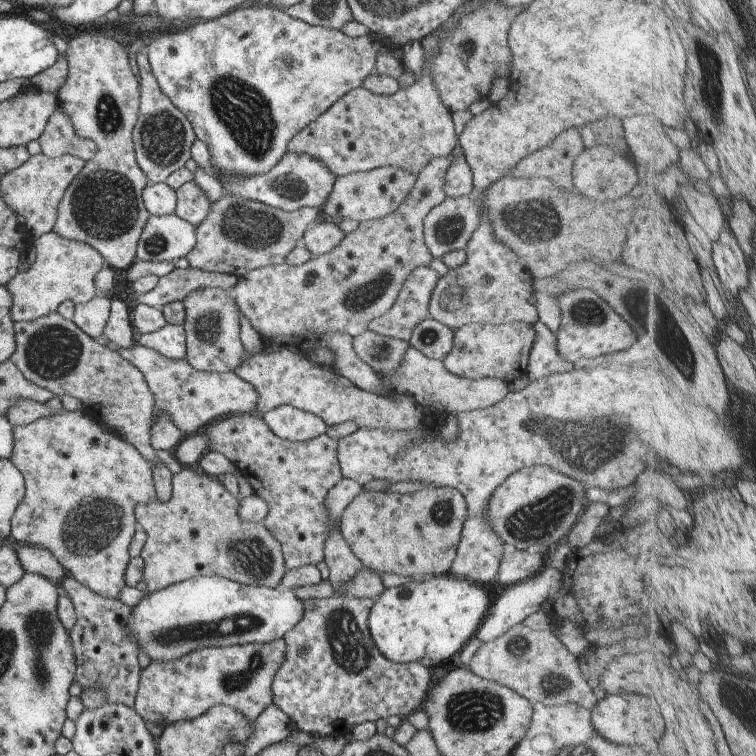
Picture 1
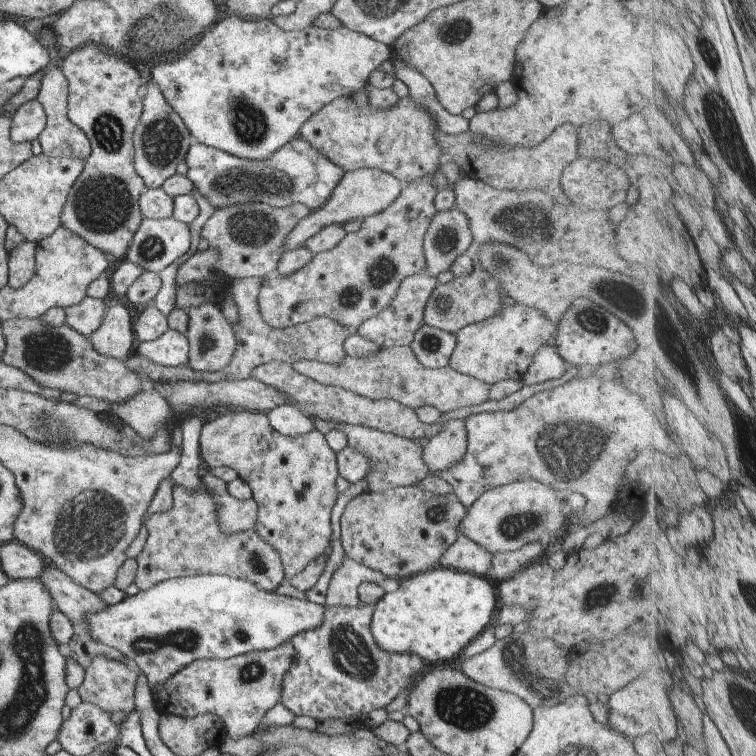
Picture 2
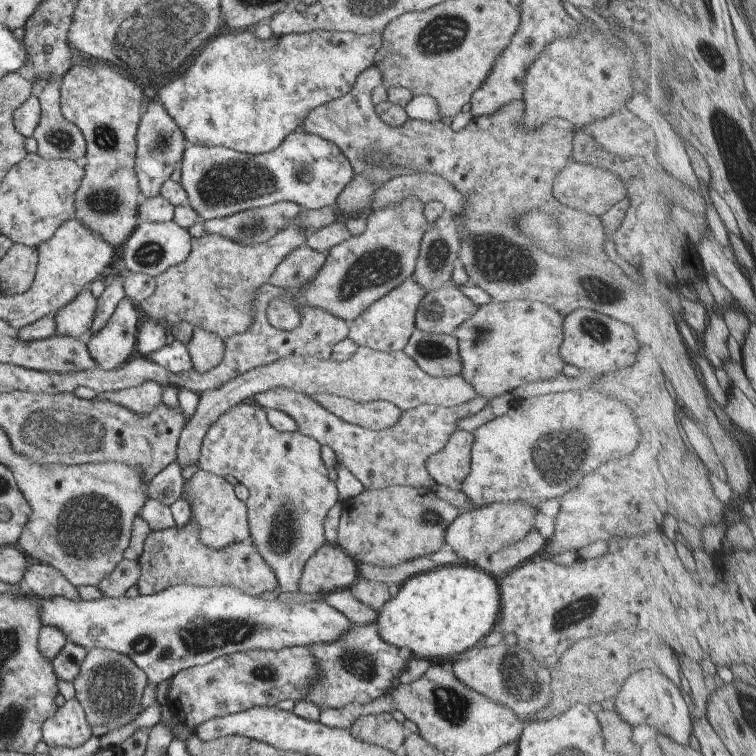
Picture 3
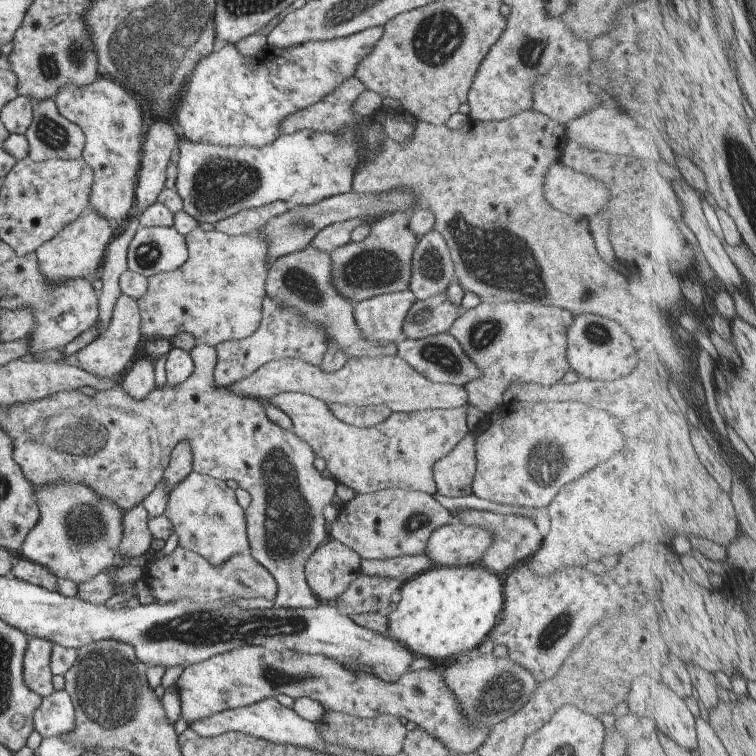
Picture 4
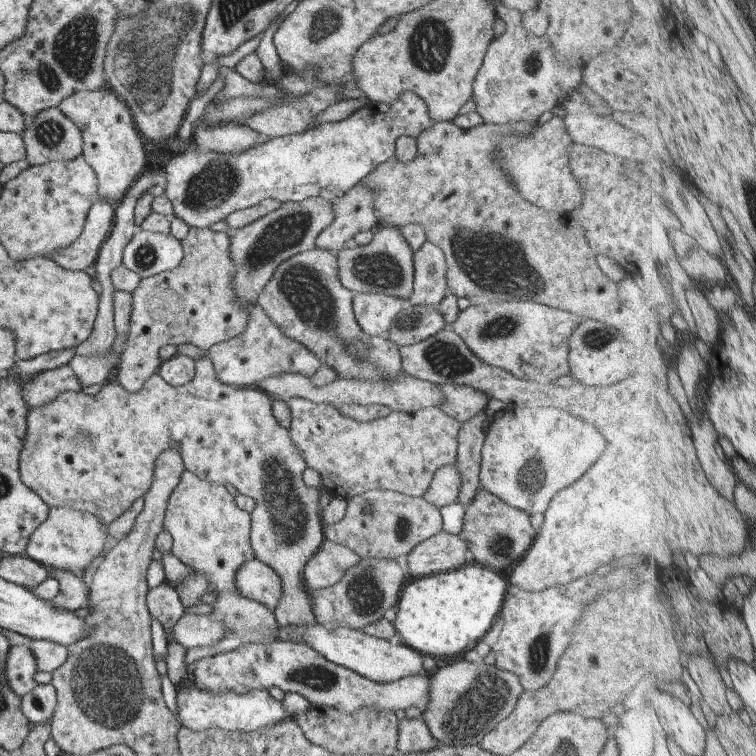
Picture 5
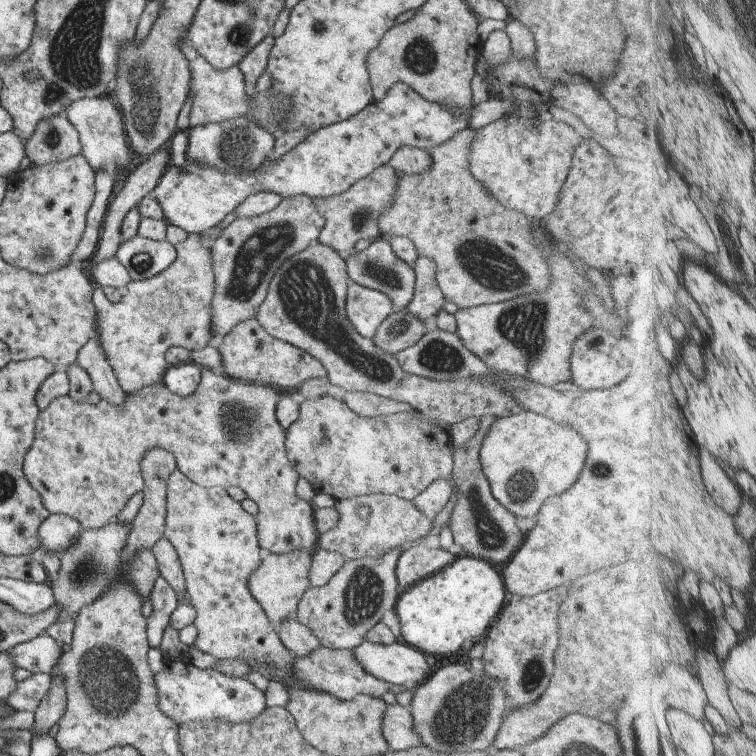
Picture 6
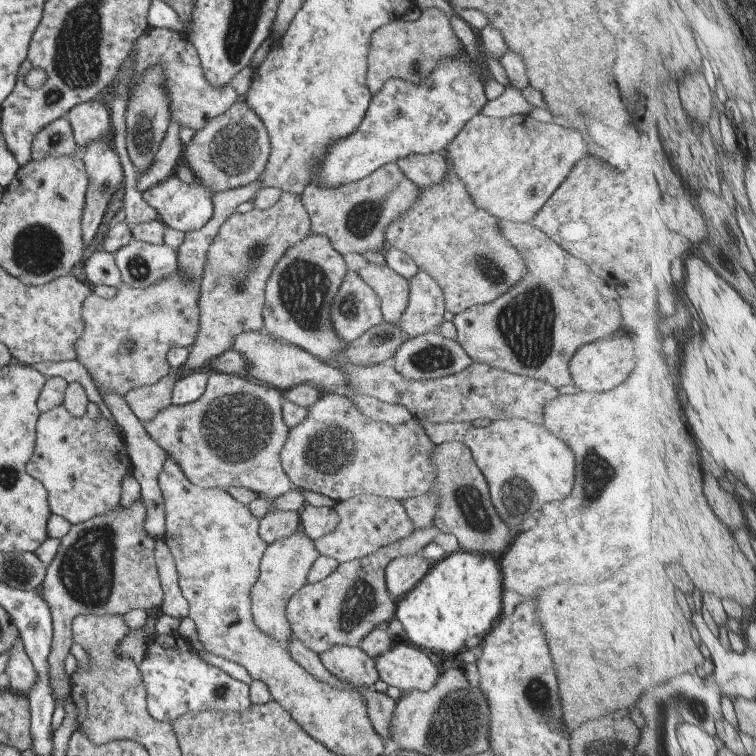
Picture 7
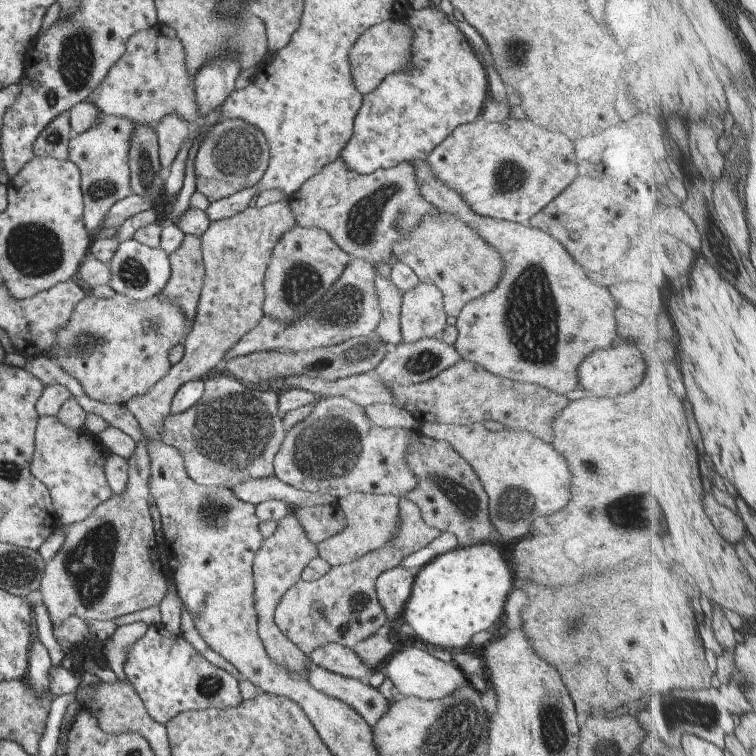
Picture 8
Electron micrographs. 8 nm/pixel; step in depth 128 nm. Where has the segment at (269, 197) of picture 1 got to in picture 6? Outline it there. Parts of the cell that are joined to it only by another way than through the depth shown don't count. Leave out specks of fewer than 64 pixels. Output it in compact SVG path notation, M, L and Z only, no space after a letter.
M393 83L385 91L379 100L371 101L362 111L359 111L351 118L339 121L338 123L309 132L307 136L297 143L292 149L283 153L276 161L267 165L259 165L251 173L240 172L239 176L234 173L217 172L214 168L207 168L207 165L195 164L187 161L183 168L175 167L170 162L164 170L164 174L153 188L153 198L160 204L163 213L163 220L166 224L172 224L187 234L203 234L215 227L226 214L250 194L259 191L273 191L279 194L280 198L305 195L313 197L328 197L347 190L353 183L373 172L378 166L384 165L391 158L391 155L399 147L418 148L429 151L430 148L438 147L446 143L456 132L468 126L470 117L467 110L459 107L450 109L435 101L428 101L419 93L411 90L406 84Z

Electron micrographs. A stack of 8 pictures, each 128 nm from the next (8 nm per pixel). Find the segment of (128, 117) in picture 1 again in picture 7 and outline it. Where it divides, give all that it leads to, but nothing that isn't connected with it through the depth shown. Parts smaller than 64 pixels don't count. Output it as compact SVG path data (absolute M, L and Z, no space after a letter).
M99 98L72 106L65 117L79 148L94 140L111 142L113 128L110 126L110 112Z

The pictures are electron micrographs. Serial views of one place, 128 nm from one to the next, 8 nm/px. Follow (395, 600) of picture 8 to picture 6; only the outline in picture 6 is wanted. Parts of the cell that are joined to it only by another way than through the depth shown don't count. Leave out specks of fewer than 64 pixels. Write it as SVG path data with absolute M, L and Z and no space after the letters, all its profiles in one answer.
M429 535L416 541L413 546L408 545L407 547L404 547L400 555L397 557L394 566L394 573L399 592L402 592L412 584L415 584L423 577L440 571L444 566L451 564L455 558L452 552L452 549L443 550L439 548L437 536L434 537Z

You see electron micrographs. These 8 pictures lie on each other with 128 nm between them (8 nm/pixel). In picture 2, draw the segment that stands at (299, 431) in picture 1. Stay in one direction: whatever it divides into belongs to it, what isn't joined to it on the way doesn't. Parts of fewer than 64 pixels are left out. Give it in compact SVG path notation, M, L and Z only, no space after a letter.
M279 405L266 415L271 428L274 428L280 435L294 437L314 430L309 416L291 405Z

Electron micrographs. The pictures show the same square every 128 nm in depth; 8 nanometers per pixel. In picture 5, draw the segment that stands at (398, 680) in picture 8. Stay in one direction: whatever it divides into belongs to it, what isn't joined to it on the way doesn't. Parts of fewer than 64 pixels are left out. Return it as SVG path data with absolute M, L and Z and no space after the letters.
M347 626L279 627L276 629L275 642L295 642L307 644L319 656L357 672L376 683L390 683L407 676L415 676L423 671L421 655L403 643L386 641L365 634L362 630L350 629Z

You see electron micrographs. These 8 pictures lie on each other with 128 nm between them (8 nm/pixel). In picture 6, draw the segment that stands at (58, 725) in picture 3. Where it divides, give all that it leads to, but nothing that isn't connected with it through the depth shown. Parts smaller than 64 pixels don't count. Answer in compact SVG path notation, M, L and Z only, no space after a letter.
M31 673L29 677L15 683L9 696L6 696L5 702L15 711L34 713L49 687L50 676L47 673Z

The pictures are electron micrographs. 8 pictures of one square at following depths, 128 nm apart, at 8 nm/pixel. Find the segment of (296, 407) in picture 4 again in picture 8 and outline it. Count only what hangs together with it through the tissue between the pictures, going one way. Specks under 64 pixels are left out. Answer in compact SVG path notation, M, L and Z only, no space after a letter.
M345 397L317 398L309 416L293 425L284 434L279 450L272 458L274 476L293 488L310 492L312 495L328 496L329 499L336 501L355 493L388 494L401 498L416 483L414 474L404 461L408 436L413 428L416 429L416 425L405 429L378 427L367 418L362 406Z

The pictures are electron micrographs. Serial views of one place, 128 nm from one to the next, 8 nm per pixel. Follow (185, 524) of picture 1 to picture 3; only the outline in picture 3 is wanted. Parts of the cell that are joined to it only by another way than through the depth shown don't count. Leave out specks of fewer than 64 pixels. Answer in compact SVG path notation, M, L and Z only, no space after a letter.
M191 518L180 529L173 526L163 531L150 530L137 561L140 564L140 575L135 585L139 595L151 596L174 585L202 588L219 584L241 589L251 595L278 590L274 572L251 542L233 543L212 551L199 542L198 528Z

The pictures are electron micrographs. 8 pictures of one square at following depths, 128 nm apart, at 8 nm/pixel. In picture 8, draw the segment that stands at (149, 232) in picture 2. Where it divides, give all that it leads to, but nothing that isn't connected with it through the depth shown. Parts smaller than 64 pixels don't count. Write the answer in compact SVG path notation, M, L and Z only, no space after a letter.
M133 238L120 242L115 249L115 254L109 259L107 264L111 274L108 285L117 294L136 301L143 301L153 295L157 296L170 277L168 255L159 247L151 248L145 246Z

